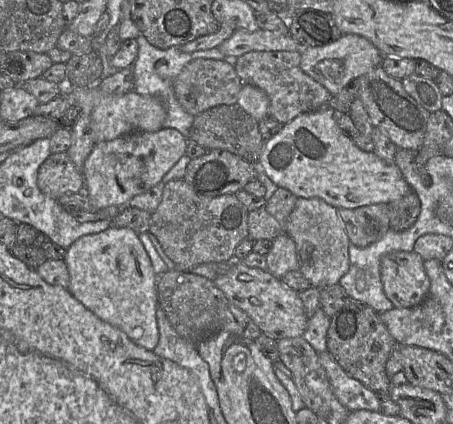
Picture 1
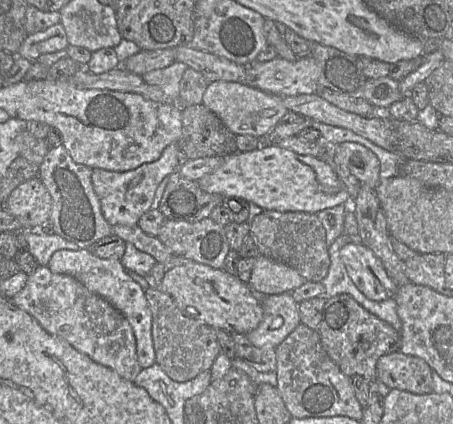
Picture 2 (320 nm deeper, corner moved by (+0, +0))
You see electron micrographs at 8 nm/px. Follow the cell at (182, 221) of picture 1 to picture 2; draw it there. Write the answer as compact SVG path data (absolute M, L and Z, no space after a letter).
M210 217L198 222L165 219L159 240L174 255L222 269L230 246L224 227Z

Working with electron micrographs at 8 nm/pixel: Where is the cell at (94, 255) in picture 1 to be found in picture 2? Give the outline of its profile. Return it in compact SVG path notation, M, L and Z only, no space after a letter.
M87 248L79 250L58 250L53 253L47 267L55 274L66 274L81 282L90 292L104 298L120 311L132 327L136 340L137 359L142 368L155 363L152 340L152 313L145 292L127 273L118 259L102 259Z

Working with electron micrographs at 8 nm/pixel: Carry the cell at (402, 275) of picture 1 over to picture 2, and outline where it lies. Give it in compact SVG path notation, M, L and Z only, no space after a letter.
M349 243L341 248L340 258L350 279L368 299L382 301L395 296L399 287L369 248Z

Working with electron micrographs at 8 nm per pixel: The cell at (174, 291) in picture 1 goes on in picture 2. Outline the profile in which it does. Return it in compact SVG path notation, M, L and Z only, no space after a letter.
M149 287L145 296L152 313L155 362L176 382L189 381L201 372L210 370L213 361L221 352L216 328L185 316L174 300L160 290Z

